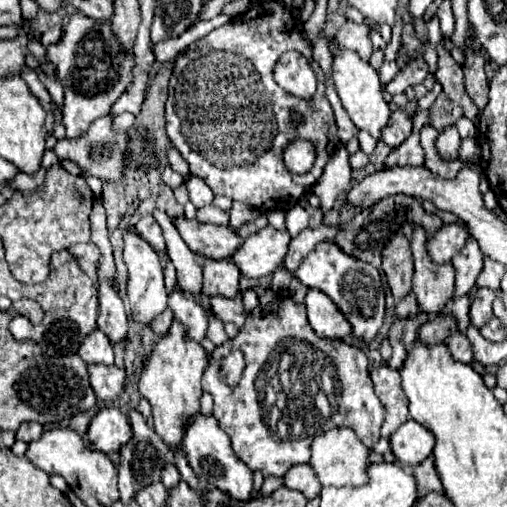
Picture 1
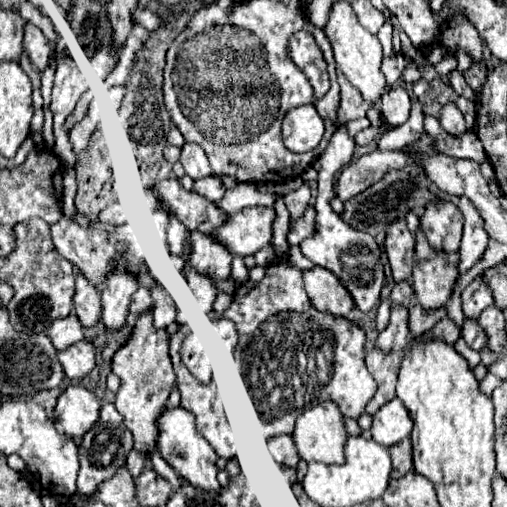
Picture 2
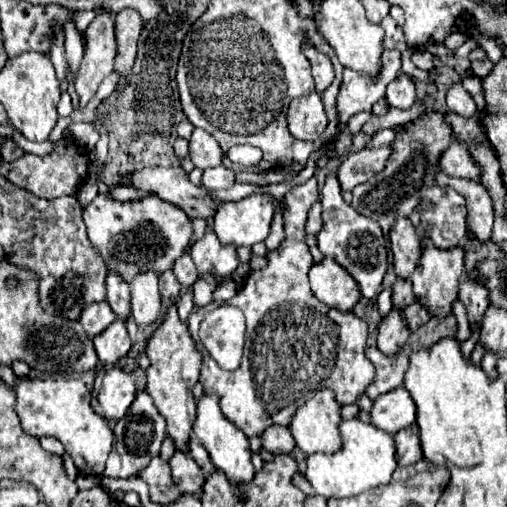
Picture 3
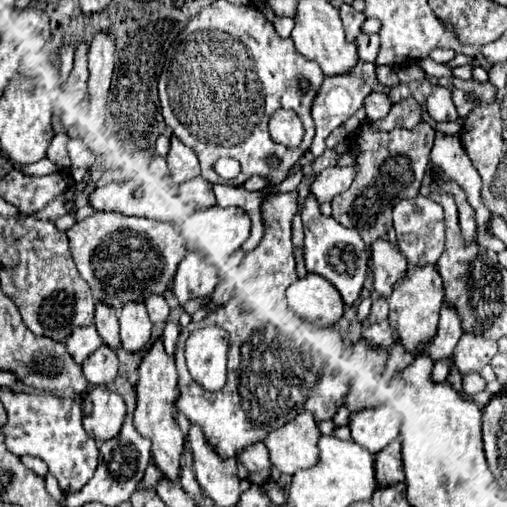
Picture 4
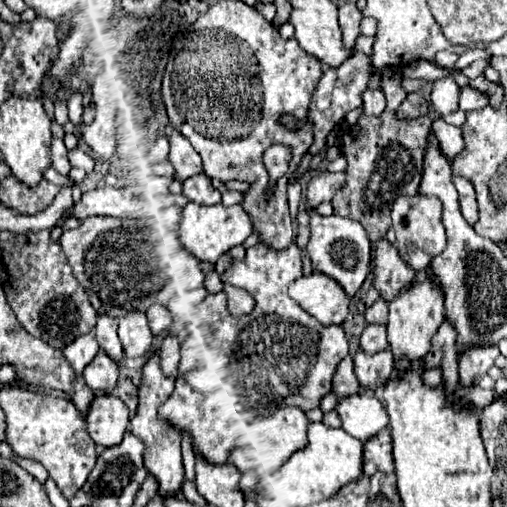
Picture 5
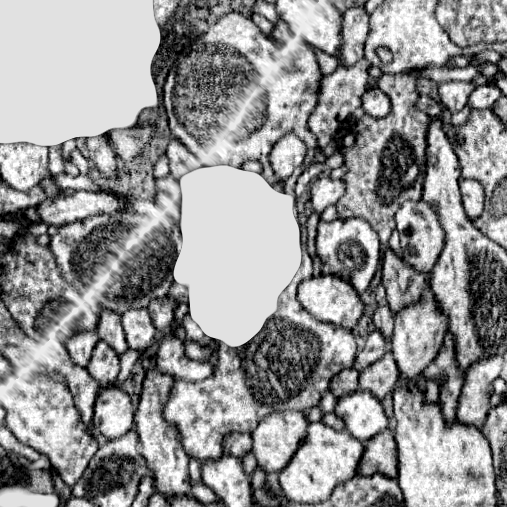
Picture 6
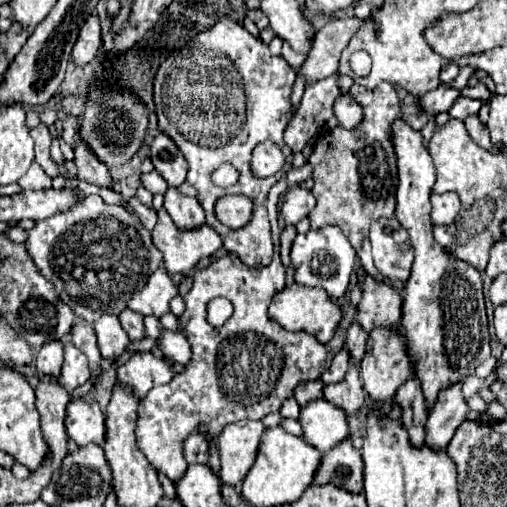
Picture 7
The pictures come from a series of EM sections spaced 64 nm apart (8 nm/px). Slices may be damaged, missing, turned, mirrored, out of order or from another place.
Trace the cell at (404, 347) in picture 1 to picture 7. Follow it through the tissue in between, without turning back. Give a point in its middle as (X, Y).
(348, 395)

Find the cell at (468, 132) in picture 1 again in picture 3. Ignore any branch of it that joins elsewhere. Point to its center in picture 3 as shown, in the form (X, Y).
(473, 84)

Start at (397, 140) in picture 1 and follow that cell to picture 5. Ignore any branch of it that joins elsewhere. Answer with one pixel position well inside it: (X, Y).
(374, 102)

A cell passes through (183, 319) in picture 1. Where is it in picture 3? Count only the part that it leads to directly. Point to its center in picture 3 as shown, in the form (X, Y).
(185, 305)

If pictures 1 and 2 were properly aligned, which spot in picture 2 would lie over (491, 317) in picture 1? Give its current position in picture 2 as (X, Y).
(488, 300)

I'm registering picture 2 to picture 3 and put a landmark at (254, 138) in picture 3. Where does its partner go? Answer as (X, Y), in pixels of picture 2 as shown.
(247, 148)

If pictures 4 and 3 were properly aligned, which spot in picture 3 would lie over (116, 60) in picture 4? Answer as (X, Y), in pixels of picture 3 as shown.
(136, 49)

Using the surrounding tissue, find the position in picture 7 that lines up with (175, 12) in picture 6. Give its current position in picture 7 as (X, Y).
(162, 8)

